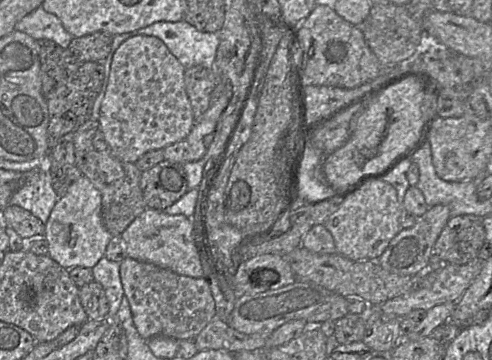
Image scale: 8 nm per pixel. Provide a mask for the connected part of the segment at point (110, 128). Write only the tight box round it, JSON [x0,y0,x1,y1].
[98,35,195,163]

